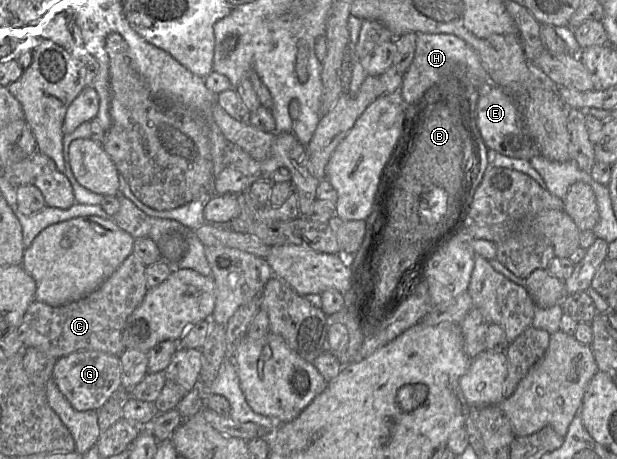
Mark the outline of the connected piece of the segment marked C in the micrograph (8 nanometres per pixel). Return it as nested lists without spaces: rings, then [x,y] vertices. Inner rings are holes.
[[[130,254],[97,290],[78,301],[53,307],[34,300],[28,306],[17,331],[24,348],[34,347],[56,359],[77,351],[98,351],[120,357],[126,350],[123,341],[126,320],[146,294],[145,266],[135,254]]]

